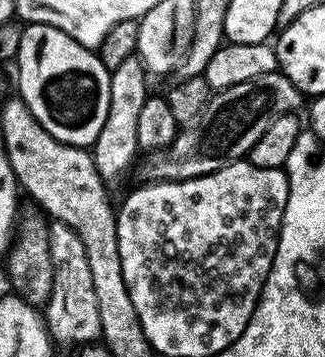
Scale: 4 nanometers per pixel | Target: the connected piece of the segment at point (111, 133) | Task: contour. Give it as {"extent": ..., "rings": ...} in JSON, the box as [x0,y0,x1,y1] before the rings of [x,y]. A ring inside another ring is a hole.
{"extent":[90,57,149,181],"rings":[[[135,57],[127,59],[125,65],[111,72],[109,111],[105,113],[105,123],[101,125],[101,133],[97,133],[94,147],[90,148],[95,169],[104,181],[121,178],[130,169],[131,162],[135,163],[140,154],[137,145],[137,113],[141,113],[141,105],[145,105],[149,98],[147,82],[149,76]]]}

